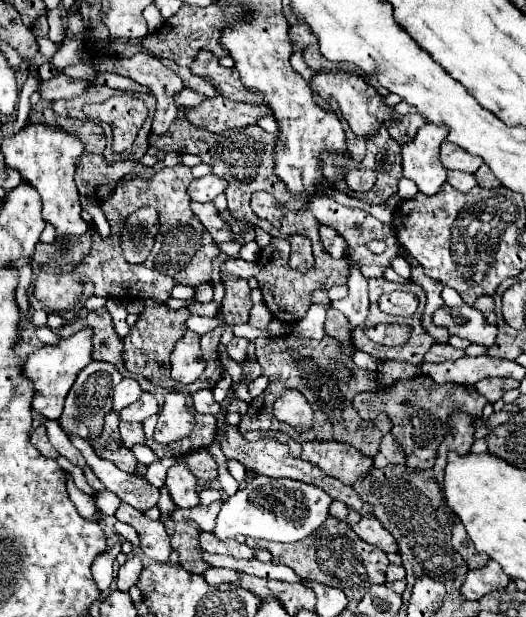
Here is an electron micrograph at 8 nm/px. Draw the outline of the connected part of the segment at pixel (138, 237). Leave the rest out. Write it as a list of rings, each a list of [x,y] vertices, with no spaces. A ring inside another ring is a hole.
[[[142,207],[124,221],[122,253],[130,264],[143,263],[154,247],[158,233],[158,215],[152,207]]]

